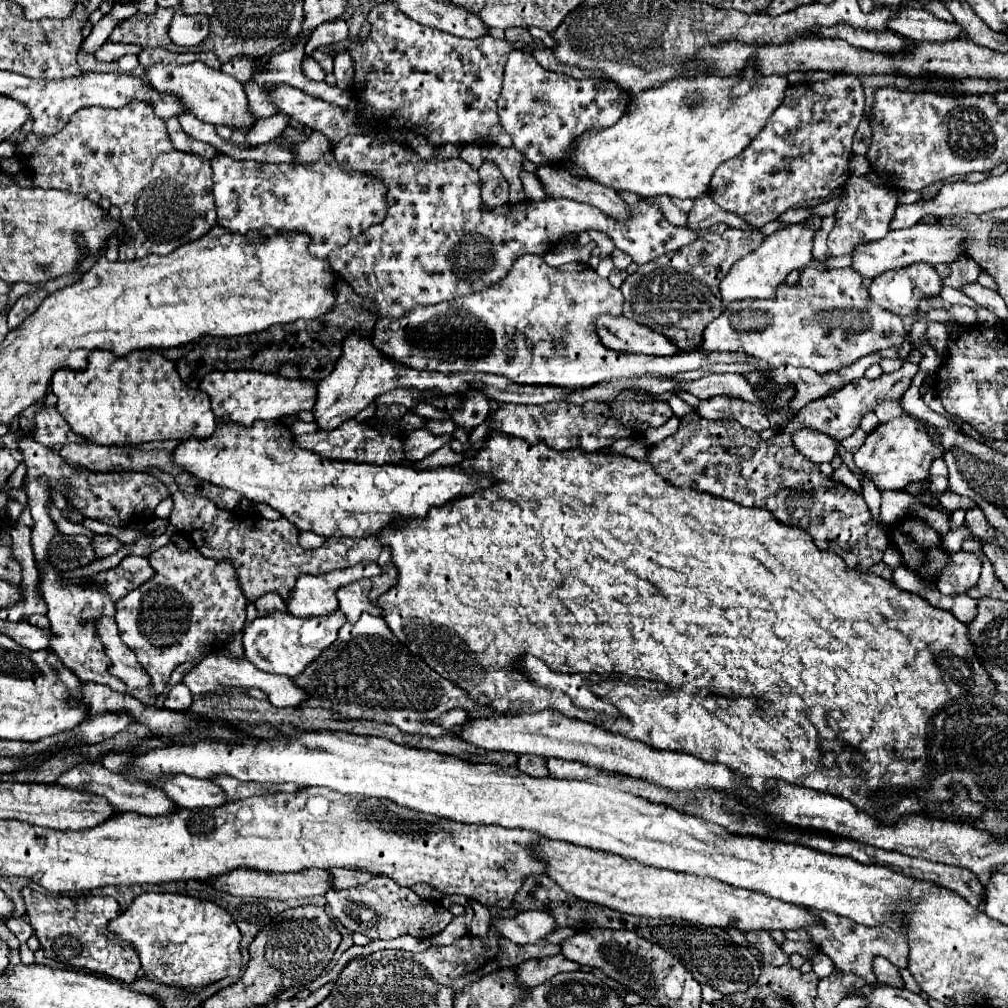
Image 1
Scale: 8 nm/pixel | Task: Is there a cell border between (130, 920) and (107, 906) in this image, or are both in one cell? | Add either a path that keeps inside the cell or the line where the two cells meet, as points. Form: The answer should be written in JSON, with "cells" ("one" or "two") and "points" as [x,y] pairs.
{"cells":"two","points":[[120,912],[118,917],[109,921],[108,932],[113,932],[118,938],[132,945],[133,949],[137,951],[141,964],[141,975]]}

